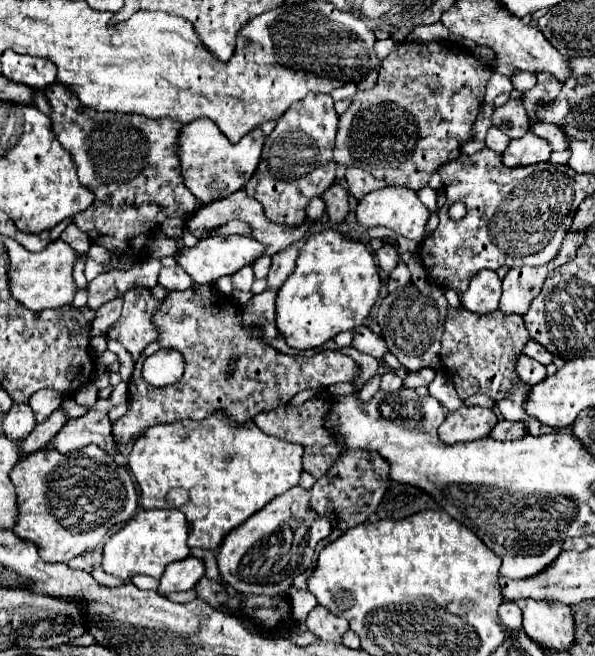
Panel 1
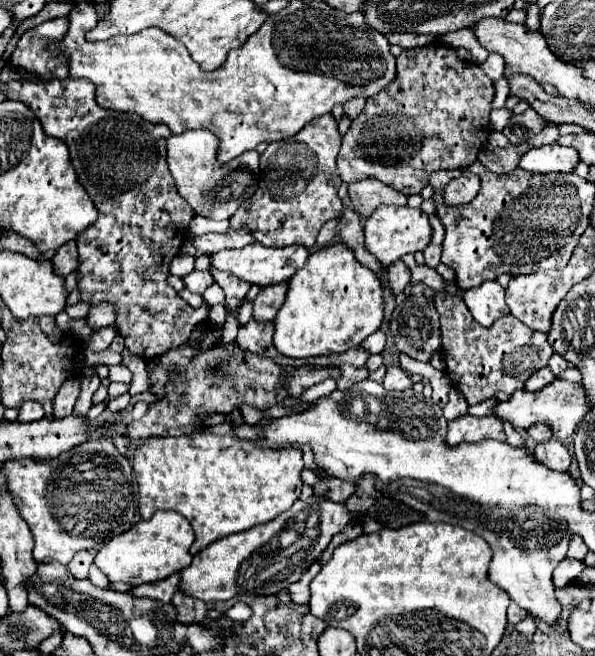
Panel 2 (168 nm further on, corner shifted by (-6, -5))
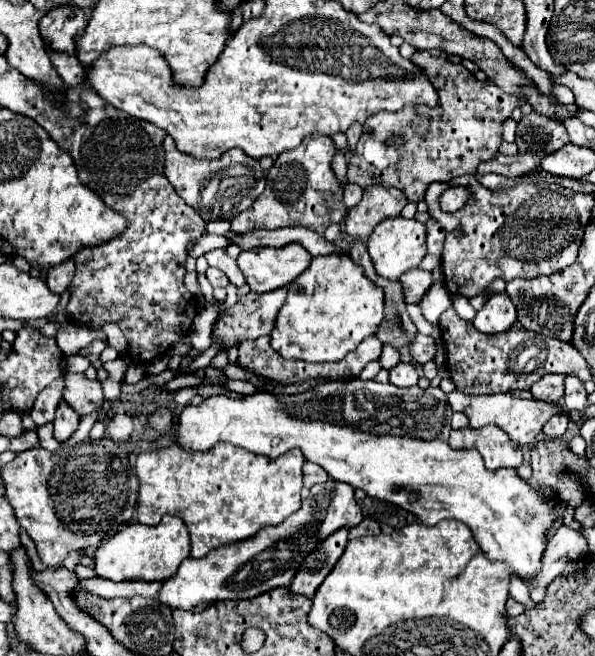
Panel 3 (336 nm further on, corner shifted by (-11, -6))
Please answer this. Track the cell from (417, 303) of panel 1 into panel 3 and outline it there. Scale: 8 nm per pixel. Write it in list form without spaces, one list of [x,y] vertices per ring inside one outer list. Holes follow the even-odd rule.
[[[417,334],[415,336],[415,340],[411,342],[409,350],[411,350],[411,356],[413,356],[413,360],[417,364],[425,364],[425,362],[433,360],[435,354],[437,354],[435,340],[431,336],[423,336],[423,334]]]

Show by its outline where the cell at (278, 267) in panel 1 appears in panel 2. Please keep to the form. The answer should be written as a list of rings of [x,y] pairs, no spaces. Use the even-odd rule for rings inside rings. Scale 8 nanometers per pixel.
[[[288,281],[278,285],[266,285],[262,287],[260,295],[254,299],[254,319],[256,321],[274,321],[278,315],[284,297],[288,291]]]

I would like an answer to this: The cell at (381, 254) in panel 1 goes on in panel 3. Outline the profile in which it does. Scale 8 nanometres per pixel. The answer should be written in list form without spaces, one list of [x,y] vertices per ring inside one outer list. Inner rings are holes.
[[[417,268],[417,270],[409,270],[407,274],[403,274],[401,284],[405,290],[405,302],[419,304],[423,300],[423,296],[427,294],[427,290],[433,286],[433,276],[431,276],[431,272]]]

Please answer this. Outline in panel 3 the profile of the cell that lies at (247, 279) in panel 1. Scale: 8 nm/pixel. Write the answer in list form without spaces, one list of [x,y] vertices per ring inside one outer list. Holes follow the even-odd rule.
[[[211,250],[211,252],[203,254],[203,256],[205,256],[205,260],[209,262],[209,266],[215,266],[215,268],[223,270],[223,272],[227,274],[229,282],[233,282],[237,288],[245,284],[245,276],[243,276],[243,272],[239,270],[237,262],[235,262],[231,256],[227,256],[225,250]]]

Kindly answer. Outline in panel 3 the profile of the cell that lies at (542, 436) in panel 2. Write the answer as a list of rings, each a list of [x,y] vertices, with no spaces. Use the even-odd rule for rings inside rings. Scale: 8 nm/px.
[[[557,412],[555,416],[549,418],[549,422],[543,426],[543,432],[545,436],[549,438],[563,438],[565,430],[567,430],[567,424],[569,424],[569,414],[567,412]]]

